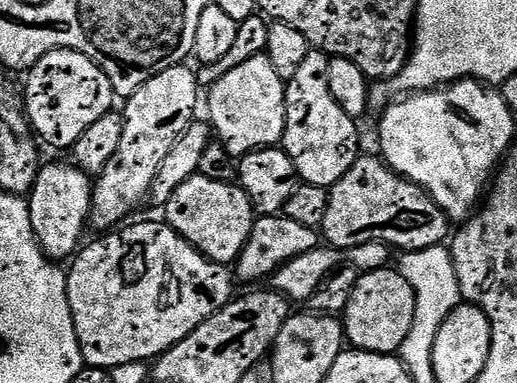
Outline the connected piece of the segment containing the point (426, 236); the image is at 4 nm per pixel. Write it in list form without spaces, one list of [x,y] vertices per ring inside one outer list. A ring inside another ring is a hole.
[[[360,156],[353,167],[345,171],[343,178],[330,186],[329,211],[325,211],[322,240],[330,248],[340,251],[370,241],[380,241],[383,245],[404,251],[444,244],[453,229],[445,211],[435,205],[421,186],[393,172],[382,156],[374,156]]]

